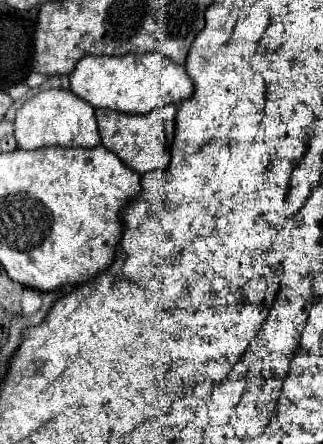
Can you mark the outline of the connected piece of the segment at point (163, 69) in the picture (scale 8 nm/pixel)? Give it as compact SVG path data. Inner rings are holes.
M160 52L126 56L84 56L70 74L70 92L92 108L110 108L124 114L144 114L164 104L176 104L194 92L184 66Z

